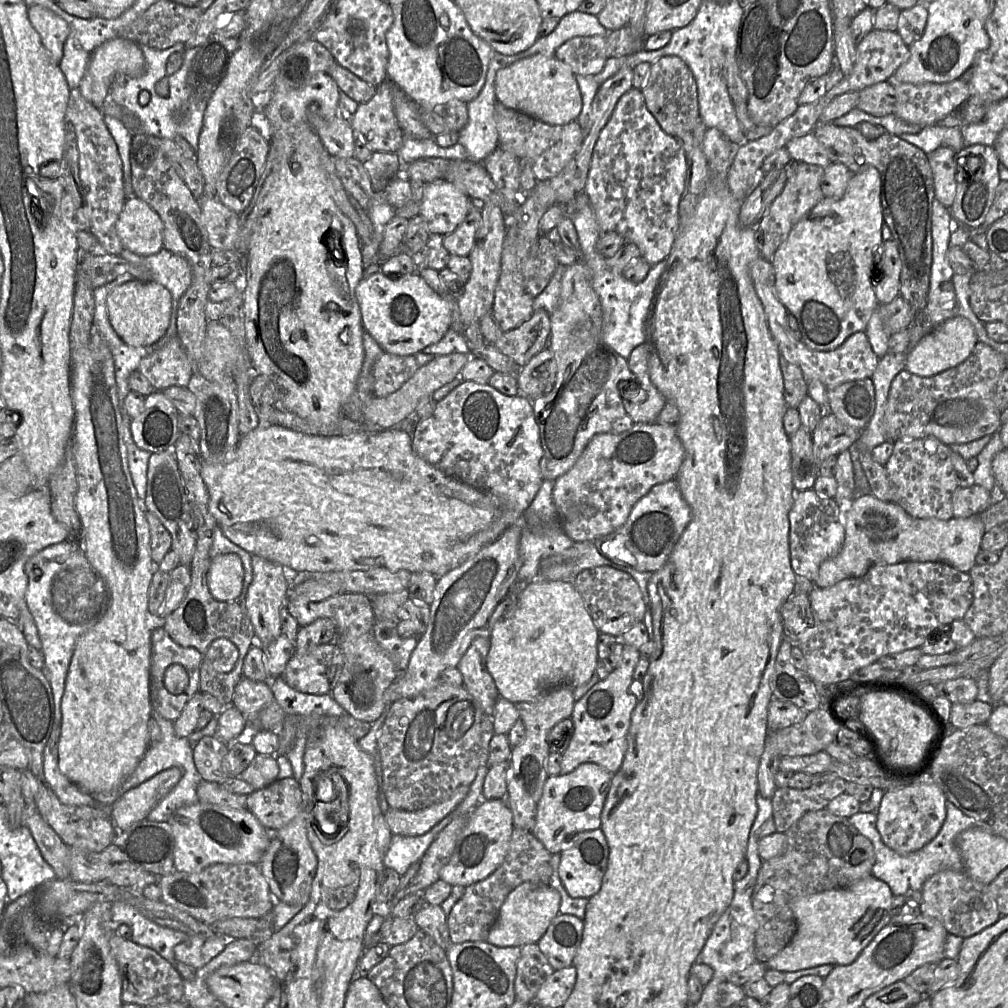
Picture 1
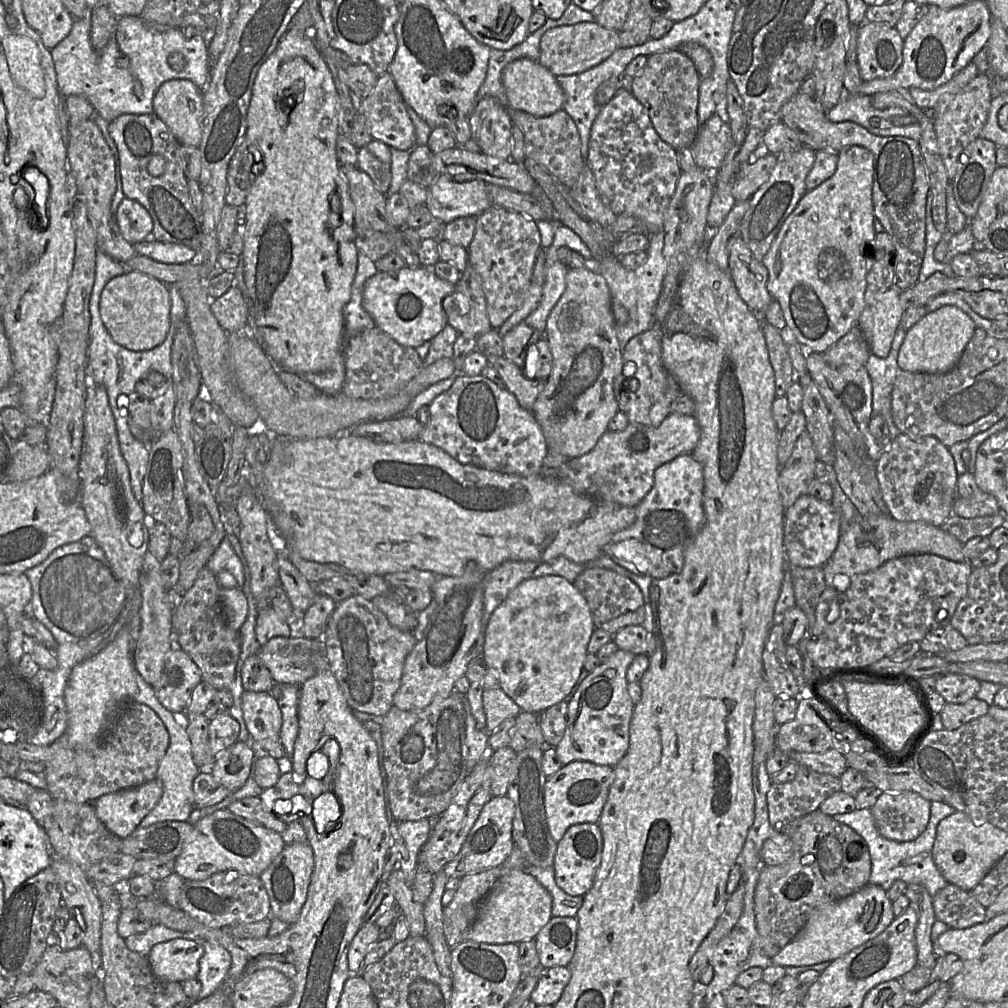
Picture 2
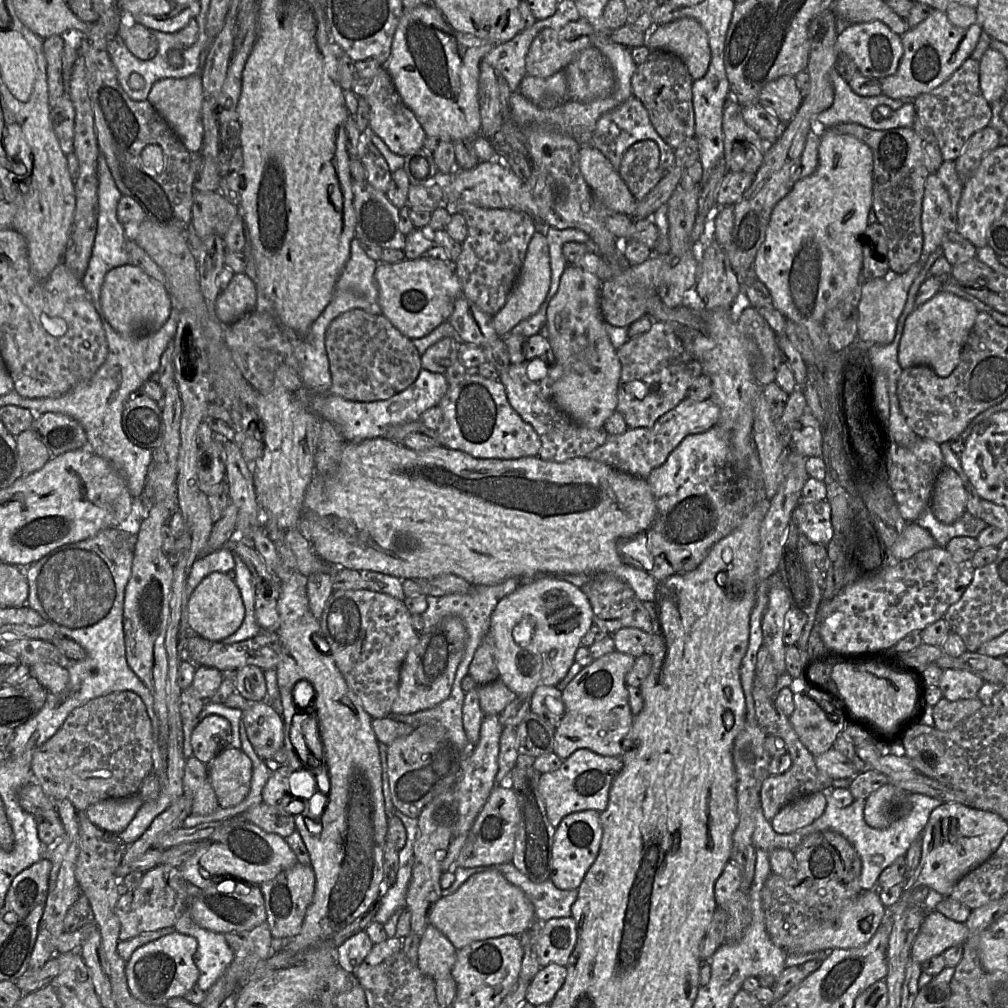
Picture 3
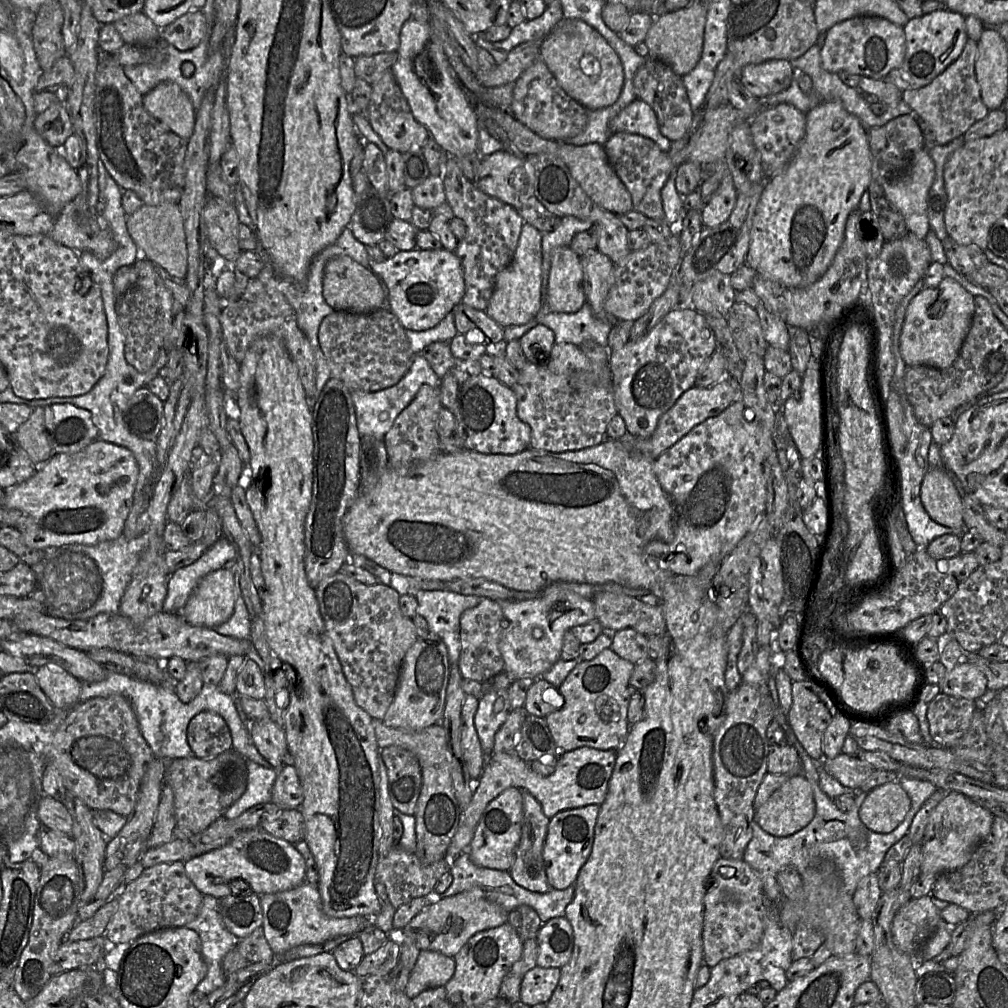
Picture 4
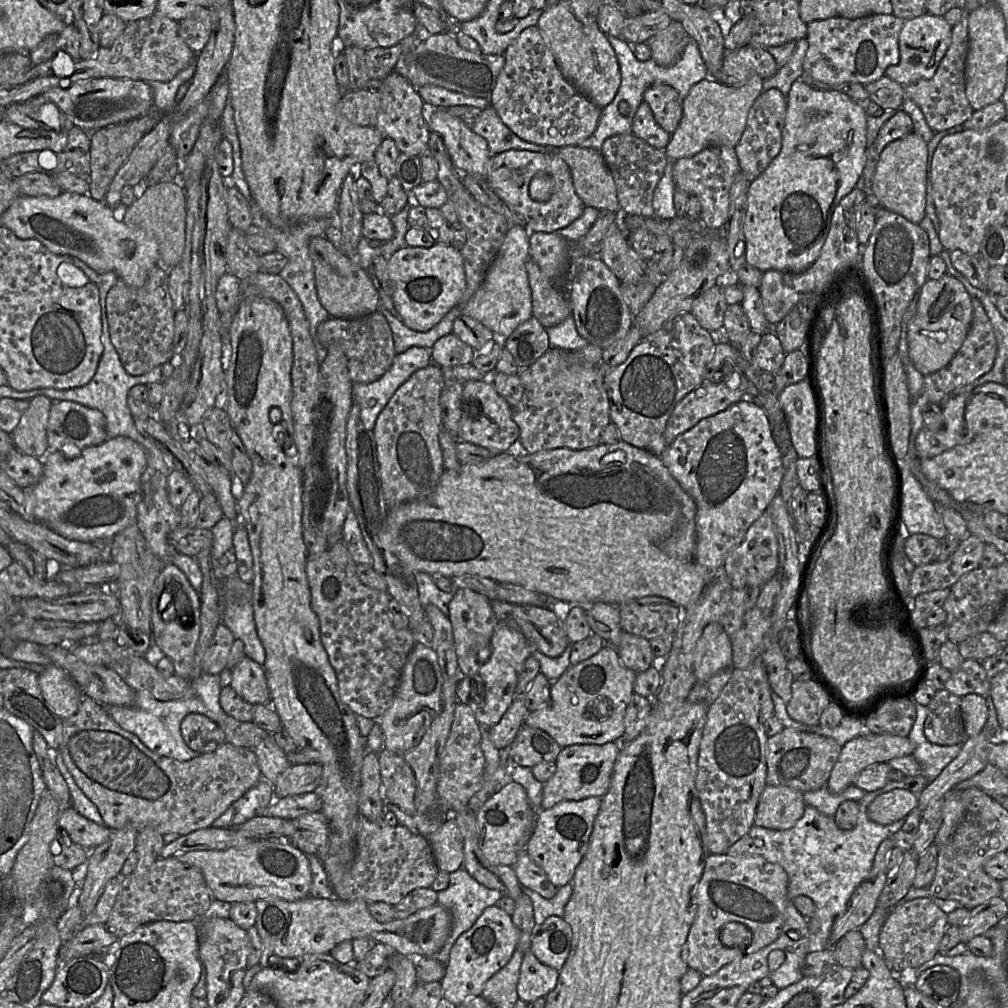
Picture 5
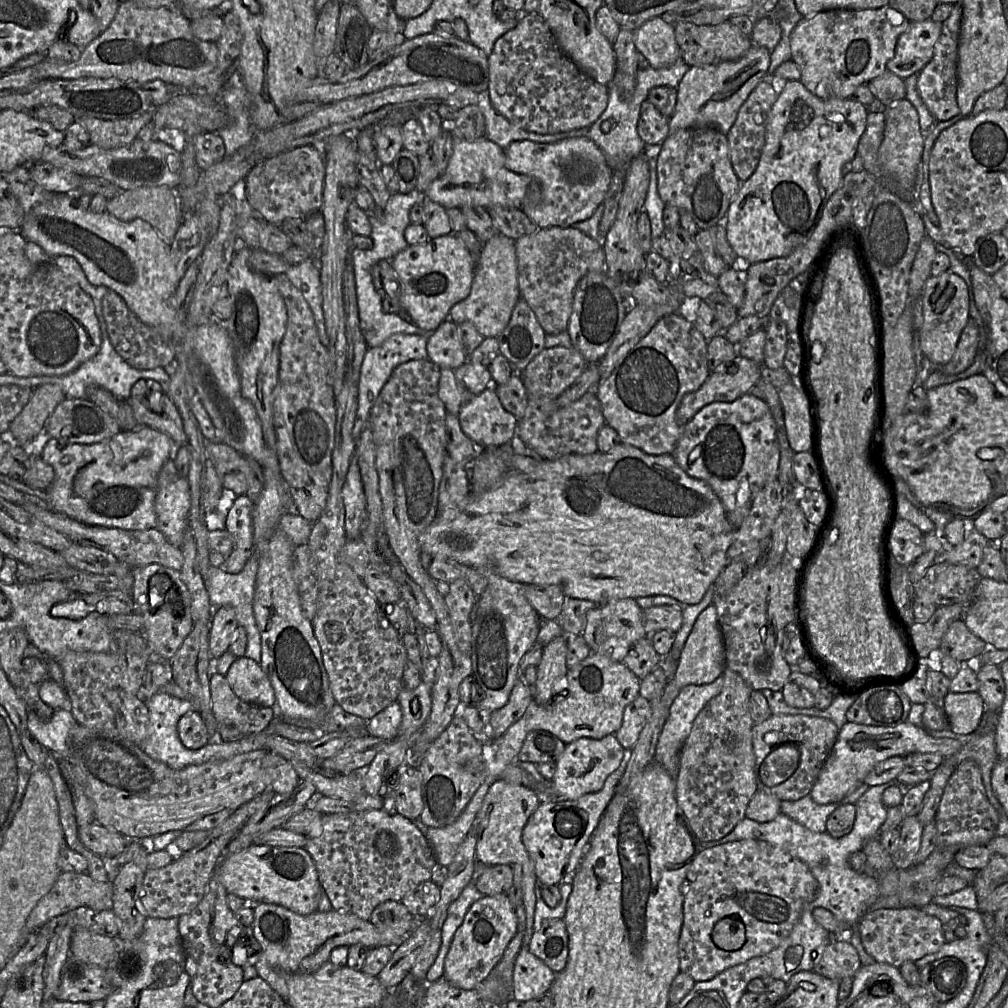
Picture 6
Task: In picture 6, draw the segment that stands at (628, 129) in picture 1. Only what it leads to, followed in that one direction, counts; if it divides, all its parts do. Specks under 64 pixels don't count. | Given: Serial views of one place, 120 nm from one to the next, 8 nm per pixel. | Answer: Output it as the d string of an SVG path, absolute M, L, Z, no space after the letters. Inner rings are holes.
M647 99L640 108L638 120L638 134L647 145L661 145L669 133L669 118L662 115L659 110Z

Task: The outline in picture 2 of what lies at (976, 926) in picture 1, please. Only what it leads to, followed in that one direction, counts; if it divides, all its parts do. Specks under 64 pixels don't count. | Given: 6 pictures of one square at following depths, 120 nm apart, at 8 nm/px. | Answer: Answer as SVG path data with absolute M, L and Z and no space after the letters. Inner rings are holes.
M948 883L932 898L932 903L936 919L950 928L966 929L987 920L986 908L971 891L954 884Z

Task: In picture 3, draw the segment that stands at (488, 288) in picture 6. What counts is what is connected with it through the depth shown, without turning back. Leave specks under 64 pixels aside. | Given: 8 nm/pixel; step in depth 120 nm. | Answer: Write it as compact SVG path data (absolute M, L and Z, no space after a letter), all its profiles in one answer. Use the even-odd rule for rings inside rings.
M536 230L532 236L519 276L505 305L492 316L493 325L499 337L505 338L520 322L534 315L545 301L551 283L549 248L546 237Z

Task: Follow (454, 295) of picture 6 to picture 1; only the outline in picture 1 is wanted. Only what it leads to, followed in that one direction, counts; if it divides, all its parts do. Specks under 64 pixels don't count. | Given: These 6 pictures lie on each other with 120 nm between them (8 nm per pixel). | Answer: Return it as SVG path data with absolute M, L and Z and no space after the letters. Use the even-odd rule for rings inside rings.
M381 271L365 277L356 287L364 329L384 352L416 355L440 341L451 328L452 315L448 302L438 295L418 274L390 279Z

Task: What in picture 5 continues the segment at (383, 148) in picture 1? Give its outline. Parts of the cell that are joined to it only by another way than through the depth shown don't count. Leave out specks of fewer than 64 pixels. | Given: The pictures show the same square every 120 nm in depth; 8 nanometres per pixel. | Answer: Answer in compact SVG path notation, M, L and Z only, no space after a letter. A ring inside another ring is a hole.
M392 72L390 75L388 75L385 79L383 79L382 81L378 82L376 84L375 87L369 87L369 88L374 88L377 89L377 91L379 92L380 96L381 96L381 104L380 104L380 109L378 112L378 116L377 116L377 122L376 122L376 127L378 128L378 130L382 133L382 135L384 136L384 138L391 138L392 140L394 140L394 142L396 143L397 147L399 148L399 150L401 151L401 153L405 153L408 155L416 155L416 156L421 156L421 154L428 148L428 143L429 143L429 135L430 135L430 130L429 130L429 126L428 123L426 122L424 116L423 116L423 104L424 101L421 98L421 96L418 94L417 92L417 88L415 88L411 83L409 83L403 76L401 76L400 74L398 74L397 72Z

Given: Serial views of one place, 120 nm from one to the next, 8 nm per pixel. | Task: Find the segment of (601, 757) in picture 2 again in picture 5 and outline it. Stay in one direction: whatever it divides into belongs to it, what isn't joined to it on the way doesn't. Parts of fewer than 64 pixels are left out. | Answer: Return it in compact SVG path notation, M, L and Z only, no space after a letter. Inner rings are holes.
M605 644L595 655L575 666L570 666L558 680L552 682L549 700L544 702L539 709L529 712L523 725L545 731L562 748L574 744L602 745L608 742L618 742L621 746L625 730L624 717L632 696L635 694L636 676L636 672L621 663L617 650Z

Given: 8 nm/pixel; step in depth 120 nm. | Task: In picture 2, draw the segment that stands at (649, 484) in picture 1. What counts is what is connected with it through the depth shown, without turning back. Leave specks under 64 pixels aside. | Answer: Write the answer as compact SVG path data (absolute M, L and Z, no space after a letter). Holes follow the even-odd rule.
M678 413L669 414L656 427L629 424L620 432L607 430L592 450L562 465L557 478L578 493L635 508L651 490L655 470L679 455L691 454L699 439L700 427L696 418Z

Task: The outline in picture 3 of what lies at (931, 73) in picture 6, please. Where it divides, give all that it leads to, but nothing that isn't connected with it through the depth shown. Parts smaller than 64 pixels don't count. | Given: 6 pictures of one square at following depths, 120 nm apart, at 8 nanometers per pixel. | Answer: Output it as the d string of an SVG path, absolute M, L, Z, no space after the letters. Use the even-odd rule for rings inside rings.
M968 57L942 84L912 100L916 116L935 135L944 161L956 161L969 138L989 126L991 105L984 98L979 83L979 61Z

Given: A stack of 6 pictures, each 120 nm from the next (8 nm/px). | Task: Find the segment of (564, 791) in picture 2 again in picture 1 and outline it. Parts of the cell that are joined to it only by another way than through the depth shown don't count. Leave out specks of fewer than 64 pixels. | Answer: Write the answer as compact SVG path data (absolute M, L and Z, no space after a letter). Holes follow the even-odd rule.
M583 763L568 774L548 776L538 803L536 824L531 832L548 852L560 853L563 842L574 834L600 828L612 776L595 763Z

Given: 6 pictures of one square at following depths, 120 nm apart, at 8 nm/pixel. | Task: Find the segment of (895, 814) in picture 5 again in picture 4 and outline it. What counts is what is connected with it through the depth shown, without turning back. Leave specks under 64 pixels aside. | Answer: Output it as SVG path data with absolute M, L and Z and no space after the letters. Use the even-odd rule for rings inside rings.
M893 781L868 792L859 812L861 821L876 833L890 833L905 819L911 799L900 782Z

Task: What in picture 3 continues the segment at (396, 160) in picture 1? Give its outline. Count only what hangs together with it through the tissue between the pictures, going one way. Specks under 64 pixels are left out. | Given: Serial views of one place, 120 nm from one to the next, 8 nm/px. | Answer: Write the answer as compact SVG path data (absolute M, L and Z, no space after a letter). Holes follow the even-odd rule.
M363 133L359 142L359 159L367 172L367 181L386 193L391 178L389 165L371 139Z

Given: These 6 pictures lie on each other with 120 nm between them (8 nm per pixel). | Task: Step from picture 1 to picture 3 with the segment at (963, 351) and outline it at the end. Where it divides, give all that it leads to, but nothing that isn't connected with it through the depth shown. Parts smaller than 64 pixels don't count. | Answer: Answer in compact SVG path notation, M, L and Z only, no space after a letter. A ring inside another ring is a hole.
M940 290L907 317L898 348L902 369L926 365L940 377L949 376L960 360L960 354L978 315L976 306L951 292Z

